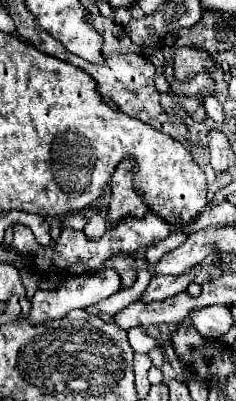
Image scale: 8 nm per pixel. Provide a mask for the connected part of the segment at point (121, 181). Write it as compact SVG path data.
M123 159L111 177L111 201L109 201L109 221L117 223L127 215L143 217L147 213L145 201L137 195L133 187L133 159Z

